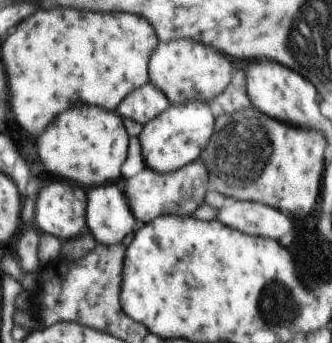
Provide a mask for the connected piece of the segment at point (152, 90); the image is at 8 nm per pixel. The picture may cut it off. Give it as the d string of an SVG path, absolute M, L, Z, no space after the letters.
M149 82L134 89L130 95L126 95L126 99L118 105L118 113L122 117L130 117L144 125L164 112L164 109L169 105L170 101L166 95Z

